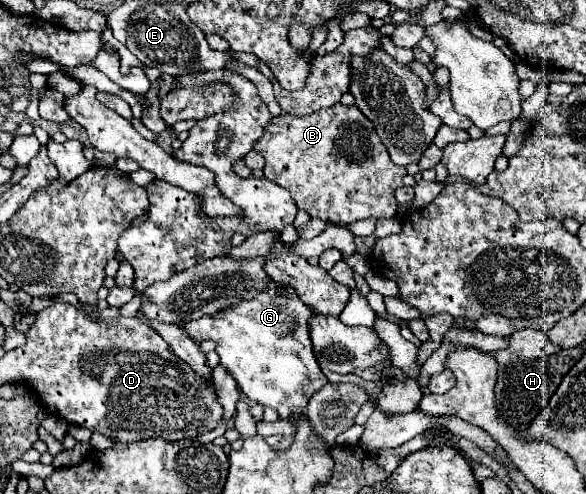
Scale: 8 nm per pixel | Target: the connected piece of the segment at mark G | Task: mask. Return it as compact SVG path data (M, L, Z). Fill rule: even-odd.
M267 277L267 289L253 299L229 305L215 315L205 315L183 325L183 331L201 343L211 339L217 343L221 365L239 383L239 389L255 403L277 409L281 419L291 413L305 413L309 397L327 383L313 353L309 337L309 319L315 315L309 305L303 305L291 285L273 283Z

